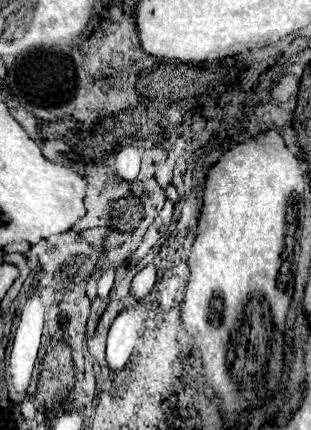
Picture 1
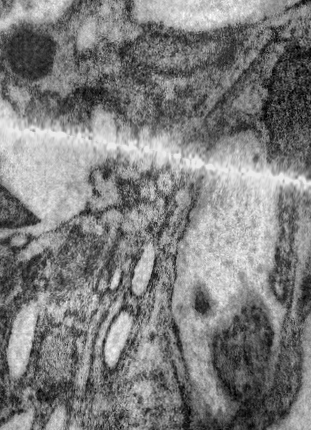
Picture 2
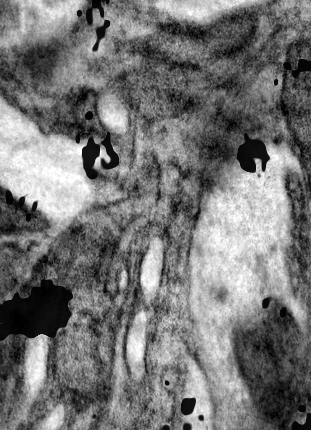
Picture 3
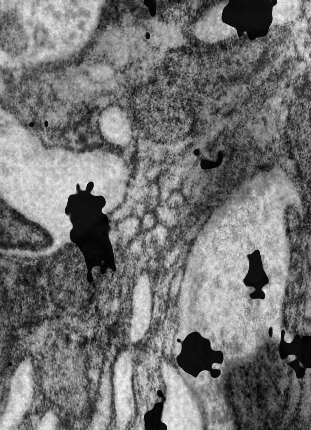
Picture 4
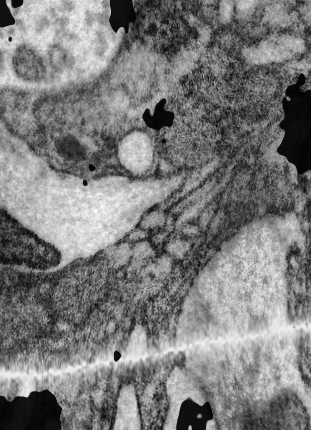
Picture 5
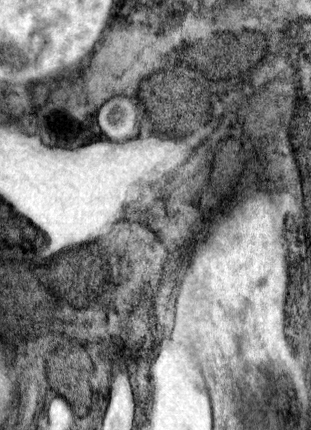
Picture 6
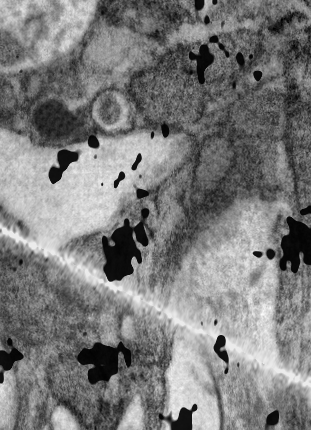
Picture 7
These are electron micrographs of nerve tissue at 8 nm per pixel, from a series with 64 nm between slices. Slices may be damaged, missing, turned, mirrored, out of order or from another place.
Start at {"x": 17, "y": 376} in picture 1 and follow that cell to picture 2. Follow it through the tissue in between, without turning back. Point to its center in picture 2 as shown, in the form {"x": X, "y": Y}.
{"x": 18, "y": 353}

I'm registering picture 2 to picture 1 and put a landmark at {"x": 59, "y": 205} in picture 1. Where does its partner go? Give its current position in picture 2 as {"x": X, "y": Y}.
{"x": 63, "y": 190}

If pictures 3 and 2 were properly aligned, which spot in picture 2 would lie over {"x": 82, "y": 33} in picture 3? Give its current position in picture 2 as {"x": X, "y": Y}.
{"x": 73, "y": 31}

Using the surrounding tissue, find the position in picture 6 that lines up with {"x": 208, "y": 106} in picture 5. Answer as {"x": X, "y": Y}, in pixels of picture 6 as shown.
{"x": 193, "y": 74}

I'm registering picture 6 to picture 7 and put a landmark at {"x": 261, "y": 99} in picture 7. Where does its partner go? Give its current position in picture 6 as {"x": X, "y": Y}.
{"x": 269, "y": 100}

